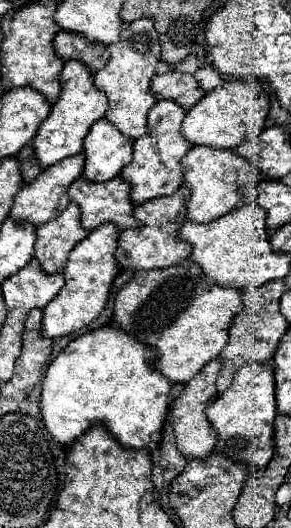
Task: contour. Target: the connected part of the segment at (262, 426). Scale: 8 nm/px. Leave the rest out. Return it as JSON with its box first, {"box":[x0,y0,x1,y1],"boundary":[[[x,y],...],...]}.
{"box":[205,362,275,470],"boundary":[[[249,362],[235,372],[231,386],[205,410],[207,420],[217,432],[217,450],[239,464],[253,464],[263,470],[273,456],[275,382],[271,364]]]}

